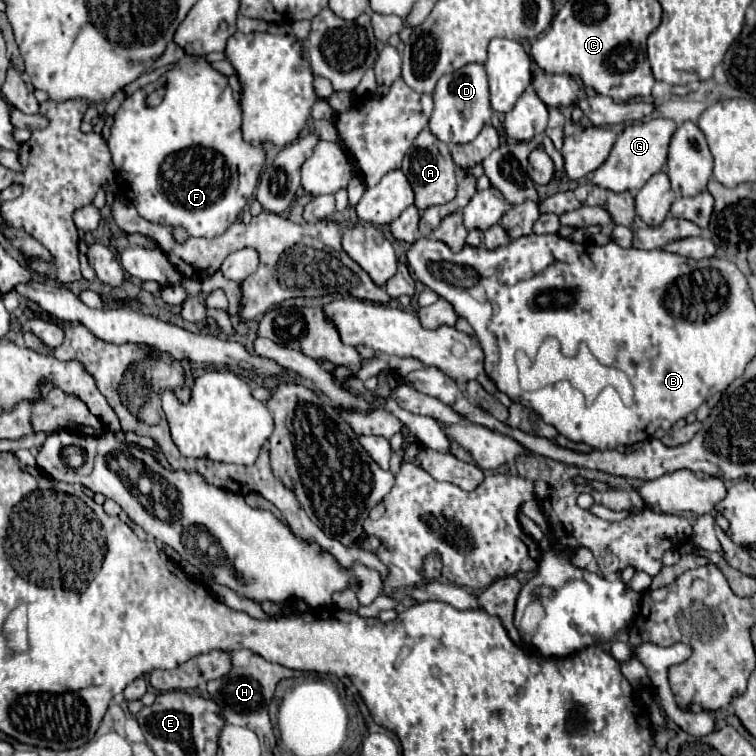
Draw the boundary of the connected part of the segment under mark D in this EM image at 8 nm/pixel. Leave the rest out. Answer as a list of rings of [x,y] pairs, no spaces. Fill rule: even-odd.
[[[464,65],[462,69],[452,71],[438,81],[434,89],[434,111],[430,115],[430,131],[442,143],[470,143],[490,121],[490,117],[492,109],[488,99],[488,79],[484,65]]]

